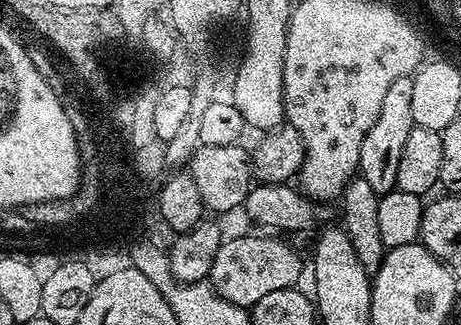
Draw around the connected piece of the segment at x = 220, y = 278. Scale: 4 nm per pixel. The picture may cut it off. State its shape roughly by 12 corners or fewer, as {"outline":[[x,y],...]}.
{"outline":[[277,237],[222,240],[207,278],[232,305],[294,288],[301,257]]}

